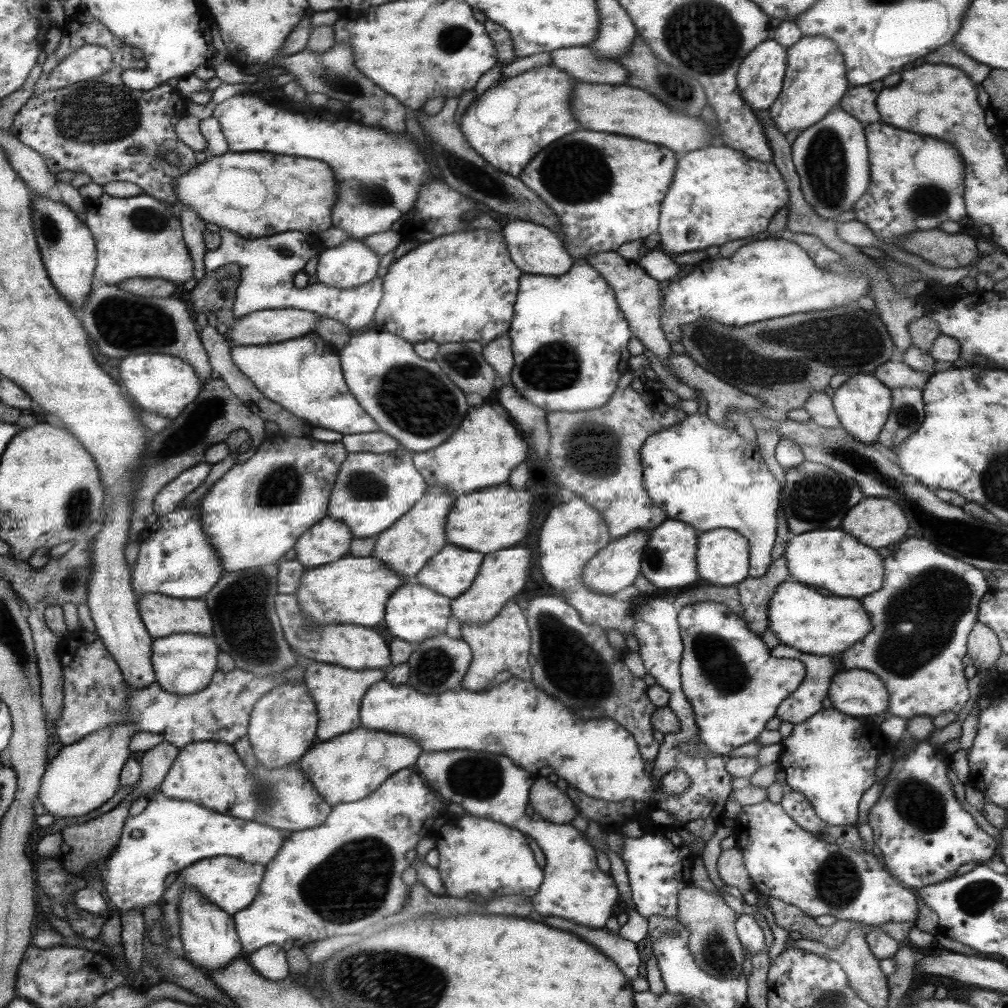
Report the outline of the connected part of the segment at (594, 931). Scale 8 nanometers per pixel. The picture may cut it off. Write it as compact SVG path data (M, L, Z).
M552 917L544 920L548 926L560 928L560 930L570 930L582 938L586 938L586 942L594 942L594 946L598 946L598 950L606 950L606 954L610 954L610 958L614 958L614 962L618 962L618 966L625 972L628 978L632 980L638 977L638 968L644 959L644 954L639 950L637 943L630 942L630 939L622 938L615 932L613 928L586 928L586 926L578 926L574 922L562 920L562 918Z

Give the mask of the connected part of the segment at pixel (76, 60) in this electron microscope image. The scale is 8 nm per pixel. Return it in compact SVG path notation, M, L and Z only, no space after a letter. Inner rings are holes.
M86 45L68 56L68 60L52 73L44 73L36 94L100 78L113 71L115 61L113 50L102 45Z

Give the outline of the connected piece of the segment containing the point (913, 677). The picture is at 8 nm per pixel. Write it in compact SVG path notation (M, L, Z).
M921 536L902 542L898 552L886 558L884 588L878 590L878 594L862 598L866 610L870 610L870 618L874 618L874 634L870 634L866 642L858 642L858 646L854 644L840 655L845 670L858 668L880 674L890 694L889 716L908 720L922 715L935 717L948 711L959 714L970 700L962 658L966 656L966 640L969 640L979 618L982 597L990 589L987 577L980 567L946 555Z

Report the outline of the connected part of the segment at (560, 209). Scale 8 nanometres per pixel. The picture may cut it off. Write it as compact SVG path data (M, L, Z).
M578 130L574 134L568 134L566 138L560 138L558 142L554 142L554 146L546 146L546 150L542 150L542 154L538 154L538 160L534 158L534 162L530 162L530 166L526 166L526 174L520 174L518 178L522 178L522 182L526 182L526 186L531 187L554 211L557 212L562 220L561 237L565 242L565 246L574 260L578 258L586 258L598 252L614 252L627 242L646 238L648 234L658 230L658 216L660 216L660 206L662 200L672 184L674 172L676 172L676 154L672 150L668 150L666 146L656 146L656 144L648 144L636 138L624 138L624 136L616 136L616 134L600 134L600 132L590 132L590 130Z

